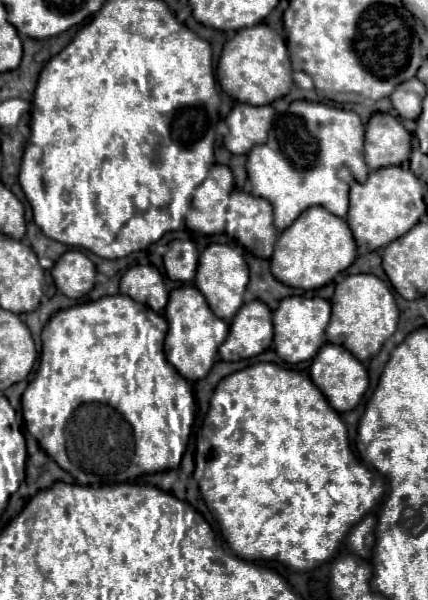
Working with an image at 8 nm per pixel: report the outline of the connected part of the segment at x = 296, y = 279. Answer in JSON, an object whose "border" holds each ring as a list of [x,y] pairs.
{"border":[[[310,207],[286,231],[280,233],[272,255],[272,275],[284,285],[312,291],[332,283],[340,271],[352,265],[354,257],[356,243],[350,235],[350,227],[346,227],[346,221],[330,215],[324,207]]]}

